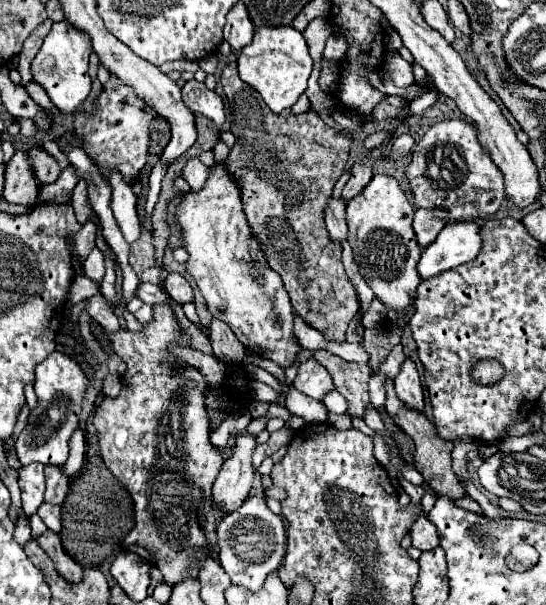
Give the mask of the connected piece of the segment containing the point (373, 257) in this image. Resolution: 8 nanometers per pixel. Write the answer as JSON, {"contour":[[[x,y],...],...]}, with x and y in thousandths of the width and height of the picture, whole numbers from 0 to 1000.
{"contour":[[[683,289],[665,319],[647,326],[636,339],[639,405],[647,412],[650,435],[658,438],[658,448],[668,468],[683,478],[687,491],[727,521],[738,521],[756,504],[760,478],[771,468],[760,445],[771,425],[771,408],[753,369],[756,342],[731,302],[709,289]]]}

